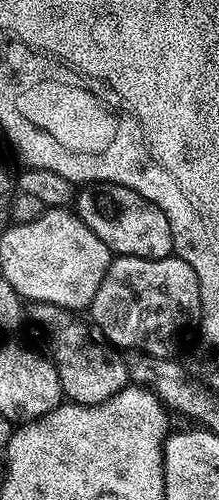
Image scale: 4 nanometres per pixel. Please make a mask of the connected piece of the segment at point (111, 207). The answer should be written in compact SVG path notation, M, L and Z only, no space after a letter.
M115 183L83 186L76 195L76 214L115 256L169 259L174 255L172 225L168 225L168 217L164 217L162 210L152 201L140 197L136 189Z

